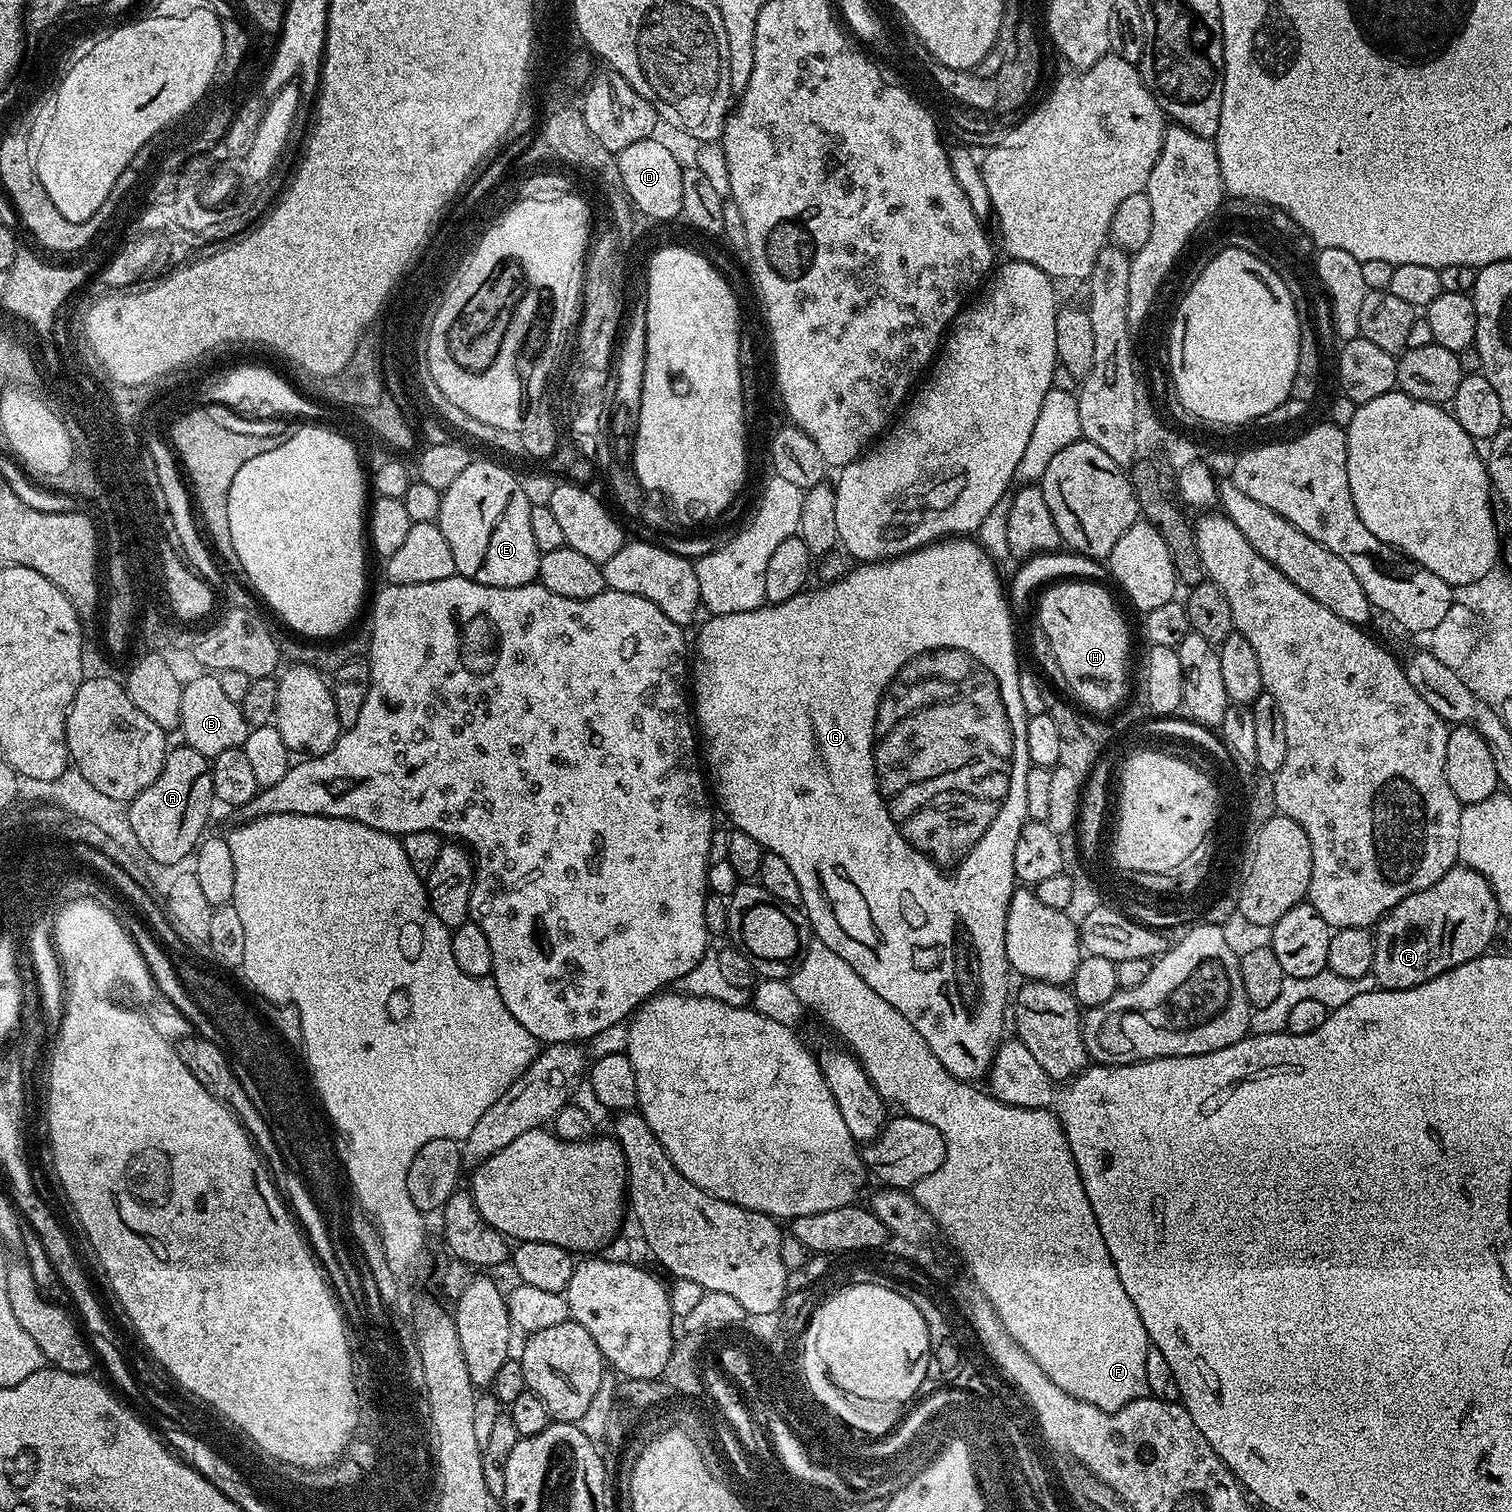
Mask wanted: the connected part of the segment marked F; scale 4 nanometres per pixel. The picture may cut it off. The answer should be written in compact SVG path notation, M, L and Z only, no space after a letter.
M814 938L809 942L800 958L800 964L791 974L790 985L805 1009L812 1011L813 1008L845 1040L843 1043L860 1061L861 1067L866 1070L866 1074L872 1080L872 1085L876 1087L884 1101L892 1103L893 1100L894 1103L901 1104L904 1107L901 1109L907 1115L930 1122L930 1126L938 1126L938 1130L944 1135L946 1162L942 1162L942 1166L938 1166L938 1170L934 1170L934 1174L926 1174L926 1178L922 1178L912 1185L910 1189L912 1197L929 1217L933 1216L936 1219L937 1226L945 1232L943 1235L947 1240L958 1245L956 1251L963 1250L964 1256L968 1257L969 1264L974 1267L980 1285L983 1285L988 1296L995 1301L996 1308L999 1308L1004 1324L1011 1329L1012 1335L1020 1340L1021 1345L1029 1347L1029 1352L1036 1358L1038 1367L1041 1368L1046 1380L1052 1383L1051 1387L1065 1391L1076 1400L1090 1402L1103 1412L1111 1413L1130 1402L1141 1400L1143 1396L1149 1395L1146 1382L1146 1350L1150 1346L1150 1341L1146 1334L1146 1326L1142 1326L1142 1318L1138 1318L1138 1310L1134 1306L1134 1302L1130 1302L1130 1294L1126 1294L1126 1286L1122 1286L1122 1278L1118 1278L1118 1270L1110 1258L1110 1250L1106 1250L1102 1230L1098 1230L1098 1218L1094 1218L1094 1206L1090 1206L1090 1198L1086 1198L1086 1190L1082 1186L1082 1178L1078 1174L1074 1154L1070 1150L1070 1142L1066 1138L1064 1127L1060 1125L1060 1119L1057 1118L1055 1112L1047 1108L1018 1108L1011 1104L1004 1104L987 1091L979 1092L976 1089L979 1087L956 1080L946 1070L946 1066L942 1066L942 1062L938 1062L934 1050L930 1050L930 1046L924 1041L922 1034L918 1034L918 1030L914 1030L914 1026L910 1026L910 1022L906 1022L906 1018L902 1018L902 1014L898 1014L898 1010L894 1010L894 1006L890 1006L890 1002L878 998L878 994L874 994L874 990L870 990L870 986L866 986L866 982L862 982L862 978L858 978L858 974L854 974L854 966L850 966L850 962L846 962L846 958L838 958L838 954L834 954L834 950L830 950L830 946L826 946L821 940Z

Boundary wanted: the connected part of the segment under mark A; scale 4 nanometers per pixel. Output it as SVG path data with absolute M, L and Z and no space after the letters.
M187 746L169 747L164 753L162 770L146 790L142 790L127 805L126 811L130 826L133 827L134 838L141 843L146 854L154 863L178 865L187 861L196 851L196 845L205 835L204 827L208 824L208 815L212 812L214 797L212 794L212 766L209 757L198 754L198 750Z

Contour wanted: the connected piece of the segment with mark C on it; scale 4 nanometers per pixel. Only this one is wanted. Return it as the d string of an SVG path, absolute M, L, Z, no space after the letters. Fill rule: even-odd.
M1457 866L1451 868L1434 886L1426 890L1418 890L1398 906L1394 906L1375 925L1373 942L1373 964L1371 971L1376 977L1376 983L1381 989L1413 988L1422 982L1430 982L1438 974L1451 968L1462 966L1471 960L1485 955L1492 944L1492 939L1497 939L1498 929L1502 924L1502 913L1498 902L1494 898L1494 890L1482 874L1472 868Z

